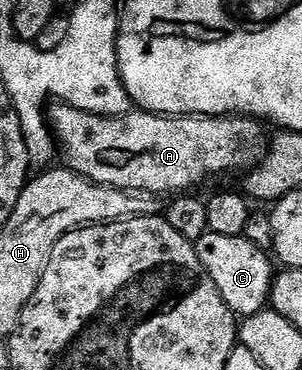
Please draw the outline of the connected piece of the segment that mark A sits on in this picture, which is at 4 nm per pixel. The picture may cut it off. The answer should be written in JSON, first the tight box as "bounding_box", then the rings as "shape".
{"bounding_box":[49,103,269,195],"shape":[[[55,103],[52,106],[52,109],[51,106],[49,109],[49,129],[61,154],[61,161],[63,157],[62,164],[98,185],[126,189],[133,193],[175,195],[180,191],[194,190],[191,188],[201,184],[206,177],[219,177],[222,173],[243,175],[266,157],[269,148],[269,133],[262,129],[264,126],[256,118],[246,115],[173,117],[132,111],[124,113],[121,117],[99,117],[72,105]]]}

